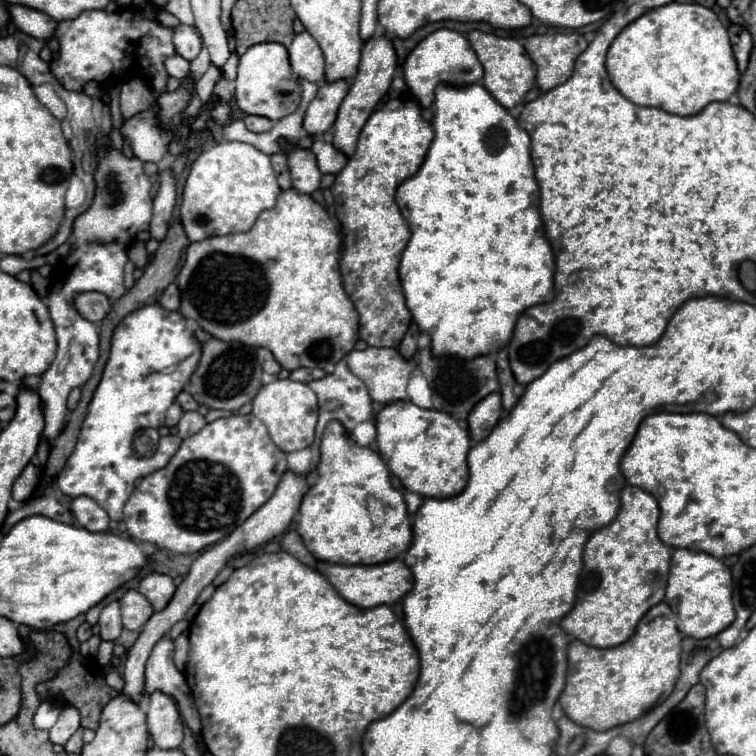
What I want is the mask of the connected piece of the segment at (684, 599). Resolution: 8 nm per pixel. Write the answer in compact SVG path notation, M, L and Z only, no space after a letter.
M676 549L670 561L670 579L664 601L676 613L678 629L686 637L706 639L718 635L734 619L730 569L720 559L708 553L692 551L692 549Z

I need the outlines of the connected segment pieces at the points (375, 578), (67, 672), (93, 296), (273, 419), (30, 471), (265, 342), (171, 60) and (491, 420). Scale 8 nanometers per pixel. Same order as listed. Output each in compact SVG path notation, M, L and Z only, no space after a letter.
M394 559L380 565L334 565L318 561L316 569L328 577L334 589L352 605L356 607L376 607L376 605L392 605L400 601L412 589L412 573L404 565L404 561Z
M78 615L76 619L58 625L58 631L64 631L64 635L66 635L66 639L68 639L68 643L70 643L70 647L72 647L72 657L70 657L68 665L64 665L64 667L56 673L54 679L48 679L48 681L44 681L44 683L38 683L36 691L38 691L40 695L44 695L44 693L50 689L54 695L58 695L58 693L64 695L64 701L66 701L68 705L74 705L74 707L80 711L80 715L82 715L82 727L96 731L98 721L100 721L102 707L104 707L110 699L114 699L114 697L118 695L118 691L112 689L112 687L108 687L108 685L104 683L102 671L100 671L98 667L94 667L94 679L92 679L92 671L84 665L84 659L82 659L82 655L80 655L80 651L78 651L78 645L80 645L80 643L78 643L78 639L76 639L76 629L78 629L80 623L84 623L84 615Z
M82 293L76 297L76 309L82 317L96 323L102 321L110 311L110 301L102 293Z
M276 379L260 387L256 397L252 399L252 415L258 417L268 427L272 441L284 453L306 449L314 441L314 427L318 417L316 393L306 383L292 381L292 379Z
M28 463L26 469L20 473L20 477L14 483L12 497L22 503L36 491L36 487L38 487L38 469L32 463Z
M296 189L280 191L276 207L262 211L250 231L190 243L176 279L182 297L178 313L194 319L216 339L270 349L276 361L288 371L320 367L332 373L334 365L358 341L358 313L342 287L338 257L340 235L328 211L310 195L298 193Z
M170 55L164 59L164 69L168 71L168 75L172 75L176 79L184 79L188 75L190 63L180 55Z
M500 393L486 395L476 407L472 409L472 415L468 415L468 431L474 441L486 439L492 431L492 427L498 423L502 415L502 401Z

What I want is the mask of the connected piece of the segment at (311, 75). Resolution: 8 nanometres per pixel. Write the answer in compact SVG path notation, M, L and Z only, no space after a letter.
M298 33L288 47L292 71L312 83L324 79L324 55L310 33Z

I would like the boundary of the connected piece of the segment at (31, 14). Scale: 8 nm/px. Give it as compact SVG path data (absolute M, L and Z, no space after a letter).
M10 5L8 11L12 15L12 23L26 35L42 41L50 41L54 37L58 21L54 21L46 13L30 7L22 7L22 5Z

